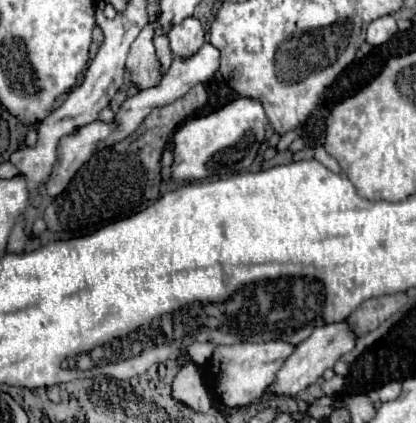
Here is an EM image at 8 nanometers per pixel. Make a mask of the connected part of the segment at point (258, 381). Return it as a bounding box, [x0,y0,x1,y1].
[210,341,292,407]

